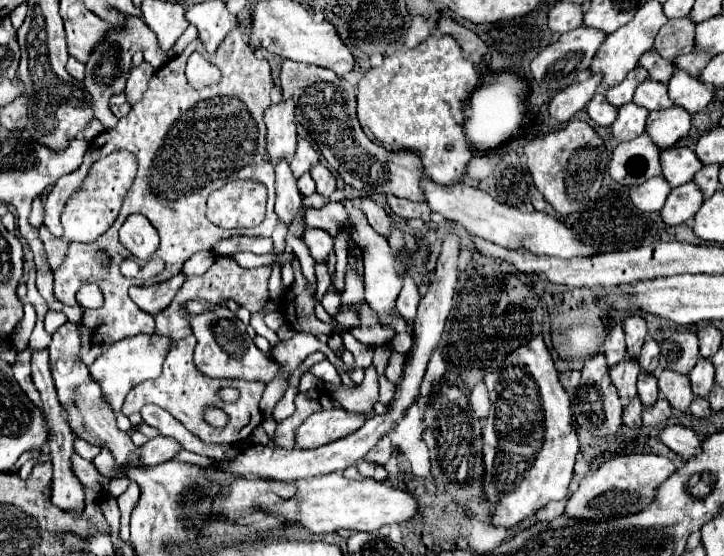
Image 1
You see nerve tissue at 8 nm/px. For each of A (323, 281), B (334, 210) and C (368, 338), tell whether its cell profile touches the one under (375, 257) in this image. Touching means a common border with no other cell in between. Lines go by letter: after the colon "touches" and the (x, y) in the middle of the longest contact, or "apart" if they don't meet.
A: apart
B: touches (348, 215)
C: touches (379, 319)

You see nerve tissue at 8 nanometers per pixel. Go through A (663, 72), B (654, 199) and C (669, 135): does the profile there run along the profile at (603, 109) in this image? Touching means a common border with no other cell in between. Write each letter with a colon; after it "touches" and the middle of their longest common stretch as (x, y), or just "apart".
A: apart
B: apart
C: apart

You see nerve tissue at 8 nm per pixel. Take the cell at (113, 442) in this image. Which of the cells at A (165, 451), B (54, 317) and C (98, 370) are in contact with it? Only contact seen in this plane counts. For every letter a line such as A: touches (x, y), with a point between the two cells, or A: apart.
A: touches (131, 455)
B: touches (60, 326)
C: touches (102, 390)

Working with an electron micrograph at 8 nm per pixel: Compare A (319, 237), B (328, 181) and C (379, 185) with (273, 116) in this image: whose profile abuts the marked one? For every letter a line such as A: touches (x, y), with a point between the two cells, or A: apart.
A: apart
B: apart
C: touches (295, 109)

